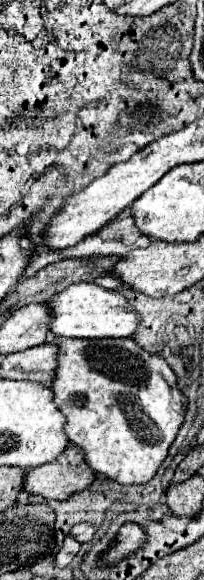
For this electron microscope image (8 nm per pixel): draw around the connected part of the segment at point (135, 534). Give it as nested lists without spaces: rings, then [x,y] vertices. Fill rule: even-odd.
[[[127,522],[127,524],[123,524],[123,528],[121,528],[121,532],[117,536],[115,546],[103,556],[103,560],[113,564],[113,562],[129,556],[133,550],[137,550],[145,542],[147,542],[147,534],[143,532],[143,528],[133,524],[133,522]]]

